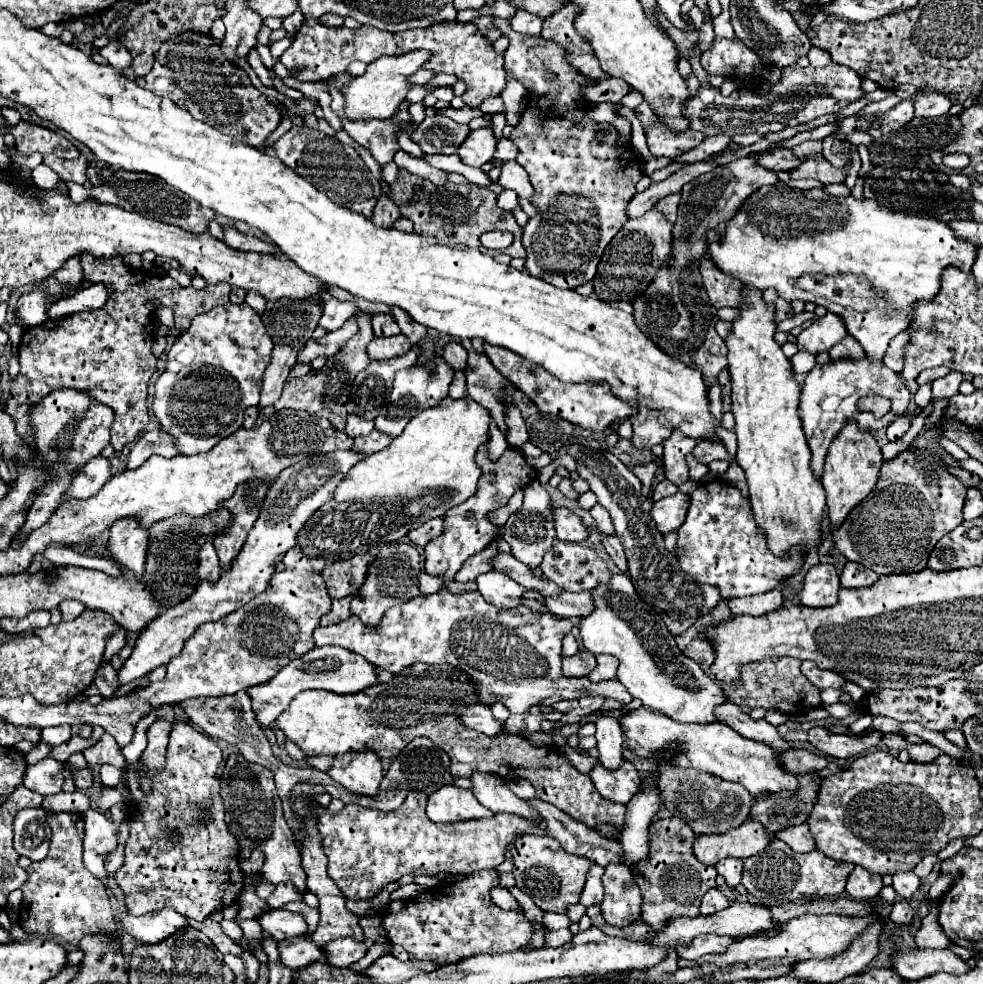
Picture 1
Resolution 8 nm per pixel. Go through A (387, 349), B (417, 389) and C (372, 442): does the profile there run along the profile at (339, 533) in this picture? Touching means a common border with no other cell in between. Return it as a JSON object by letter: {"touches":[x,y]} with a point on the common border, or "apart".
{"A":"apart","B":{"touches":[417,414]},"C":{"touches":[381,449]}}

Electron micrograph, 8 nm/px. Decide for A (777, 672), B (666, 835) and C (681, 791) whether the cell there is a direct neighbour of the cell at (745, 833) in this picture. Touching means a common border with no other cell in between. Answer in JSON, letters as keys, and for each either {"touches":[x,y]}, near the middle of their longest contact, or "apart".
{"A":"apart","B":{"touches":[696,857]},"C":{"touches":[721,833]}}

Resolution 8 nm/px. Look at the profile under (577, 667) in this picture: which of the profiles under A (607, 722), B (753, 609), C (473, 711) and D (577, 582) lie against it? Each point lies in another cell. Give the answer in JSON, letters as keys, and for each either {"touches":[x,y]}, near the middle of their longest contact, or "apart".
{"A":"apart","B":"apart","C":"apart","D":"apart"}

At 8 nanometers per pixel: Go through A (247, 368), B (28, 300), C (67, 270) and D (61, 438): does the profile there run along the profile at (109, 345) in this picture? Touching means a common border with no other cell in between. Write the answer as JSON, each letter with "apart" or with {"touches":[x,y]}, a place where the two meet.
{"A":{"touches":[203,313]},"B":{"touches":[36,325]},"C":{"touches":[80,267]},"D":{"touches":[79,391]}}

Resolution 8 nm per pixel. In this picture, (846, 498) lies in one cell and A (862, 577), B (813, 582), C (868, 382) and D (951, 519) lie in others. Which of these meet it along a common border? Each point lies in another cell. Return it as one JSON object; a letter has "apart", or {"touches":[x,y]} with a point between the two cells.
{"A":"apart","B":"apart","C":{"touches":[837,436]},"D":{"touches":[862,499]}}

